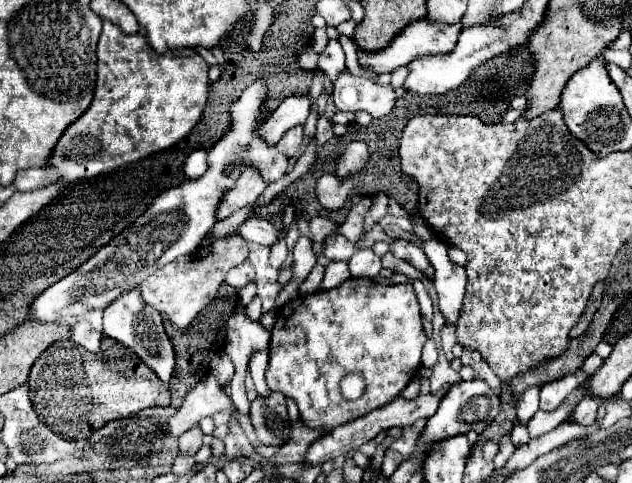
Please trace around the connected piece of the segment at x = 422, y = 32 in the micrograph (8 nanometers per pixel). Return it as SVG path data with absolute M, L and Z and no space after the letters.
M423 18L407 25L393 40L391 44L387 44L383 50L377 52L365 52L361 48L357 48L357 58L359 58L359 66L361 68L371 68L377 74L387 74L393 72L399 67L406 66L419 56L425 55L444 55L453 50L453 46L457 44L458 36L461 31L462 24L443 24L439 22L430 22L427 18Z

